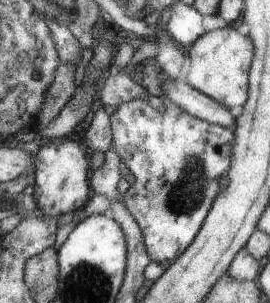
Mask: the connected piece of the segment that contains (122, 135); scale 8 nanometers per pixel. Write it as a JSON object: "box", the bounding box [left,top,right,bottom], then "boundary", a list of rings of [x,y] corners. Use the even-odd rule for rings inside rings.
{"box":[113,95,234,263],"boundary":[[[149,95],[145,100],[135,98],[125,102],[113,113],[113,119],[115,147],[130,174],[135,177],[135,182],[126,191],[123,200],[141,226],[147,250],[153,260],[157,263],[175,261],[194,244],[219,195],[219,182],[231,170],[234,132],[222,125],[192,116],[165,95]]]}

